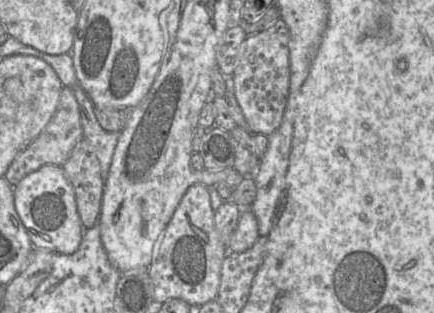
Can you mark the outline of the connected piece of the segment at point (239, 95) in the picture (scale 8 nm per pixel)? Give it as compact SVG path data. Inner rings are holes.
M279 18L269 28L248 35L238 52L238 64L232 74L235 98L242 110L248 130L266 136L281 124L290 82L289 31Z

